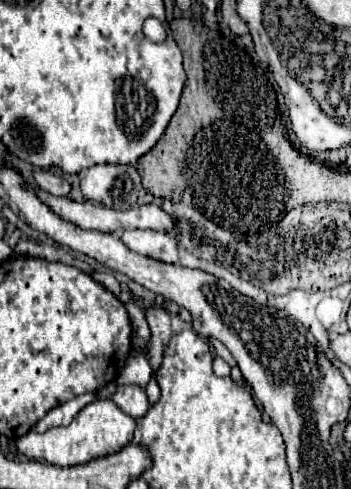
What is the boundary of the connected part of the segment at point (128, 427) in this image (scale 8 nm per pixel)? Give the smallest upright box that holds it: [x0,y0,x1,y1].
[17,398,135,466]

